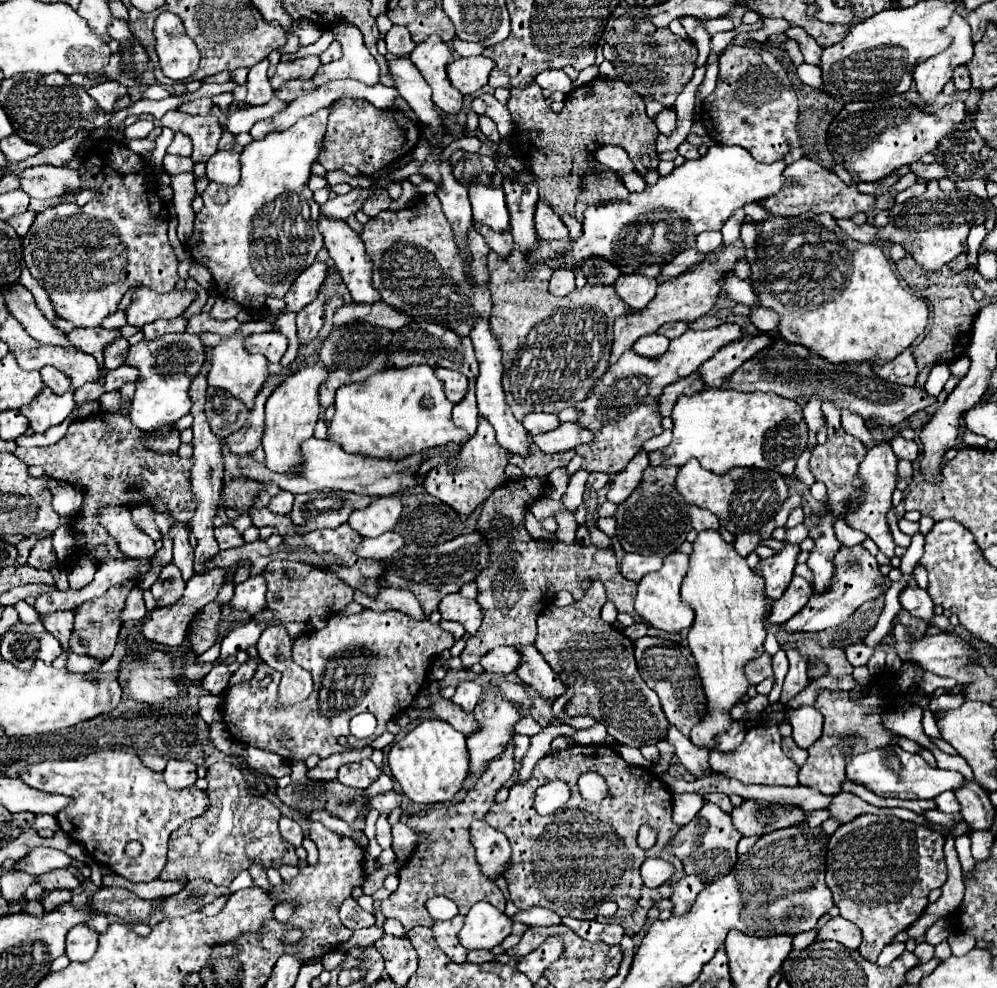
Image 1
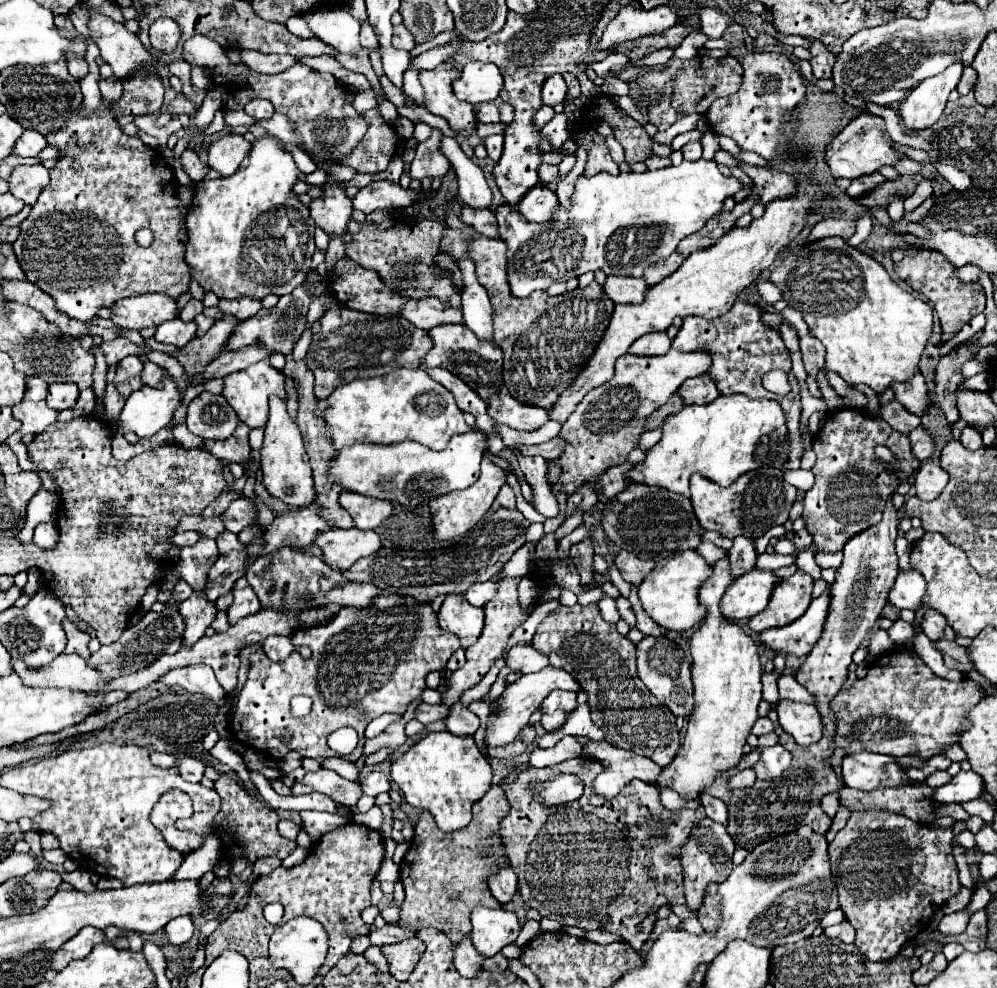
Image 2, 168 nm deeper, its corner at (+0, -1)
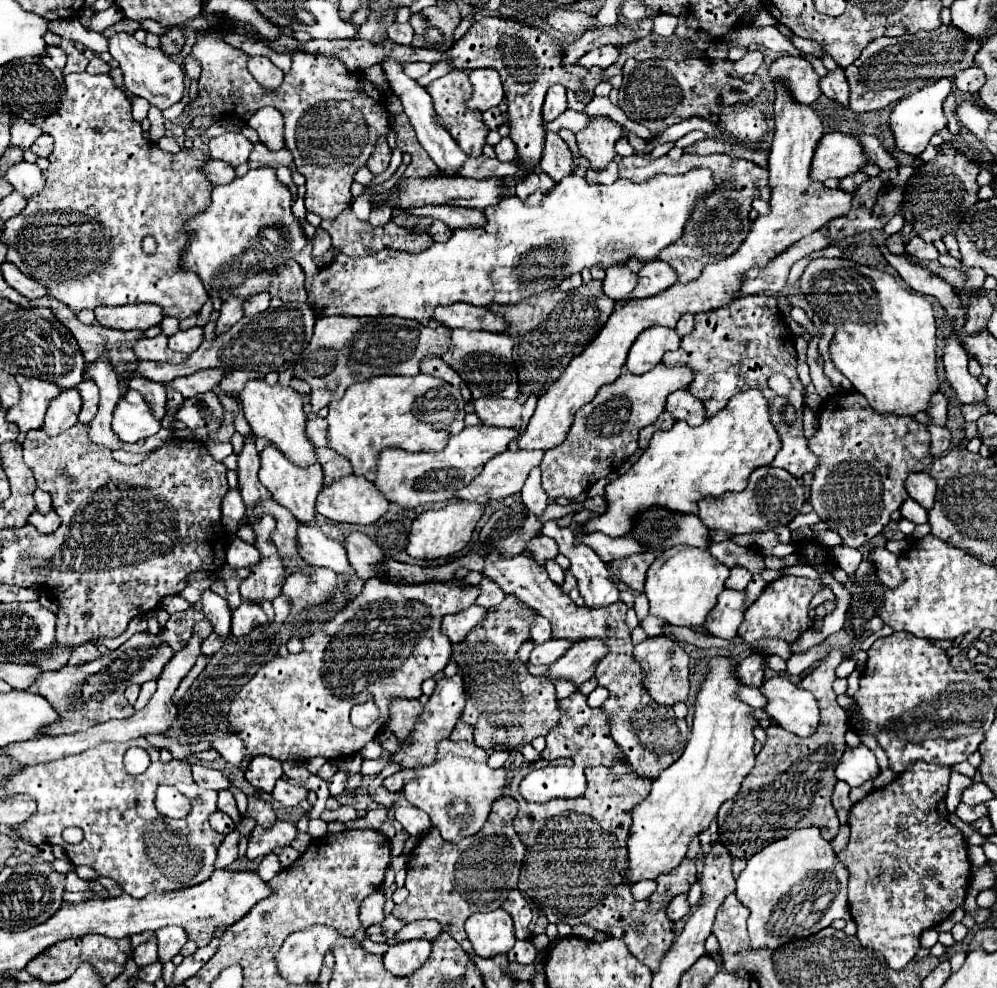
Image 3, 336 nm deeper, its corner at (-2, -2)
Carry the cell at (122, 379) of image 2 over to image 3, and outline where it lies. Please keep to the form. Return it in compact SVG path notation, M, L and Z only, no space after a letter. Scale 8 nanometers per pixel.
M133 374L129 378L129 388L139 390L143 396L147 396L147 402L151 402L151 406L155 406L155 410L159 410L159 418L163 418L163 414L165 414L165 386L163 384Z

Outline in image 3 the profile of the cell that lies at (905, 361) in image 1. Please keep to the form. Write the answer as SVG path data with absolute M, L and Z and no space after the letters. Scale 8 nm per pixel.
M941 392L933 394L931 402L929 402L929 408L925 412L927 412L927 416L931 418L933 424L945 426L945 420L947 420L947 398Z

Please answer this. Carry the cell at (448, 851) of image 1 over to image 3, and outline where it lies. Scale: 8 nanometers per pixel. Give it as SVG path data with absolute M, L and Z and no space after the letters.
M511 796L497 798L491 804L491 814L485 826L461 842L443 840L439 830L431 826L409 854L405 880L409 896L405 904L393 908L393 916L405 922L419 918L437 920L443 930L449 932L467 954L471 954L473 948L465 934L465 920L479 910L497 910L503 898L507 898L507 890L517 886L525 846L513 830L515 814L517 802Z

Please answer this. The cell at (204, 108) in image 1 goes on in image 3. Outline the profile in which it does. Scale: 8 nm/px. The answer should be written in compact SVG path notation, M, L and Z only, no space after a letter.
M119 32L109 38L109 54L119 62L125 86L131 94L145 98L153 106L161 106L161 110L177 104L183 98L183 66L163 54L163 50L137 42L129 32Z

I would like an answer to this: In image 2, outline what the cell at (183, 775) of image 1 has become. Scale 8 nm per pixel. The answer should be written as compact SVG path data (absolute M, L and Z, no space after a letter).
M185 757L181 761L181 777L189 783L201 783L203 775L205 775L205 763L195 759L195 757Z

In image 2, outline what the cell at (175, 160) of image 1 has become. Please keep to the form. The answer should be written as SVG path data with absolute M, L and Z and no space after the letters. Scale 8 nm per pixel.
M185 149L185 151L183 151L181 163L183 163L185 173L187 173L195 183L203 181L205 175L207 175L207 171L209 171L209 165L203 163L203 161L199 159L199 155L197 155L193 149Z

